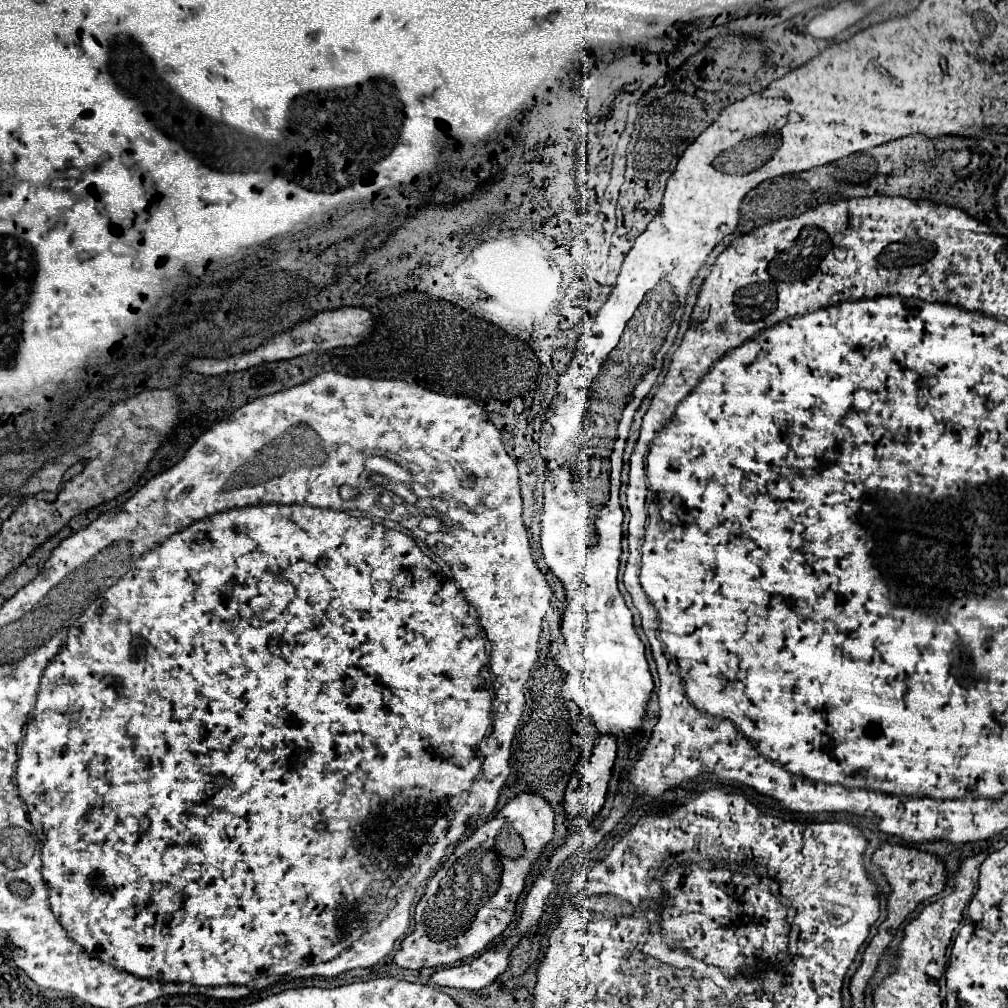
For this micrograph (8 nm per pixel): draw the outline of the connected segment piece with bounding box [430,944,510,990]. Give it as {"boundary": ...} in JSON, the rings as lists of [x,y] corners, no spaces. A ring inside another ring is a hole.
{"boundary":[[[506,944],[490,948],[480,954],[480,958],[472,958],[460,966],[440,968],[436,970],[430,980],[438,986],[452,986],[452,988],[468,988],[480,990],[494,982],[509,964],[509,950]]]}

